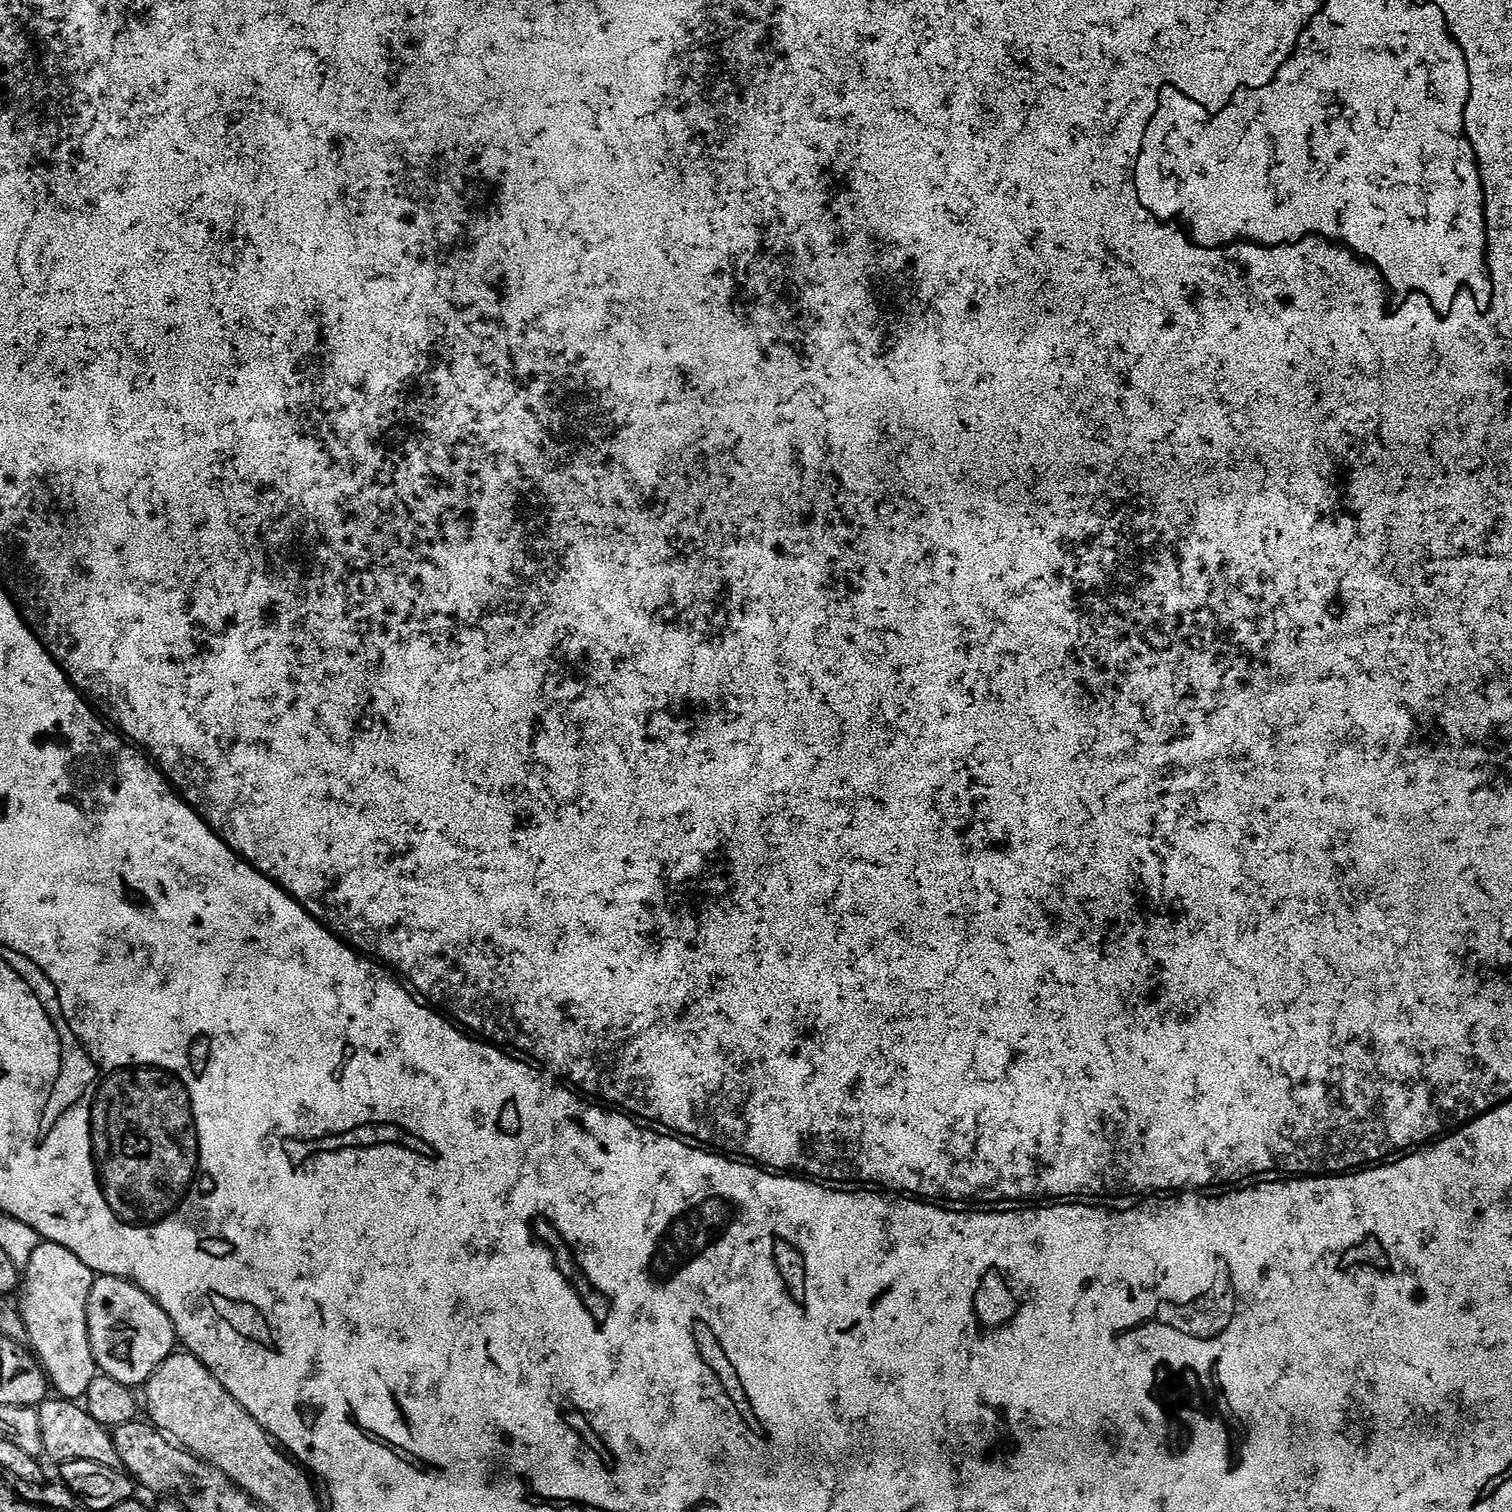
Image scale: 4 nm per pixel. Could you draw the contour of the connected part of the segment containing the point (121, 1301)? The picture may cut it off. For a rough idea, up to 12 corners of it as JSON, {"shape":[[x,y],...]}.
{"shape":[[93,1279],[86,1318],[96,1367],[147,1385],[178,1344],[140,1287]]}

